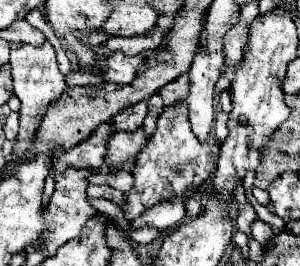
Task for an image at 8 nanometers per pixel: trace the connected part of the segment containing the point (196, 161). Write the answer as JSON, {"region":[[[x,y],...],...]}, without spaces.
{"region":[[[175,103],[165,107],[159,121],[155,135],[147,141],[147,145],[139,151],[133,169],[133,187],[123,193],[125,199],[125,221],[137,219],[145,209],[161,203],[163,199],[171,199],[171,195],[179,195],[179,191],[187,191],[187,187],[199,187],[205,183],[215,167],[219,157],[219,145],[209,139],[207,143],[199,143],[195,135],[191,135],[191,127],[187,127],[187,115],[183,115],[183,103]]]}

